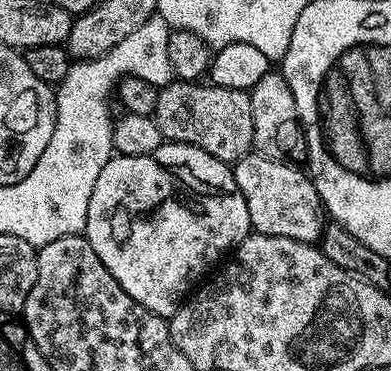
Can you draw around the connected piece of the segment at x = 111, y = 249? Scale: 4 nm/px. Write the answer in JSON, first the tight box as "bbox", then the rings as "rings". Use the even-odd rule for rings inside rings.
{"bbox":[84,141,251,319],"rings":[[[166,141],[146,157],[111,156],[100,171],[100,179],[96,179],[96,187],[92,187],[84,235],[92,243],[92,251],[100,255],[100,263],[112,271],[116,283],[136,303],[169,319],[182,306],[197,277],[205,269],[213,270],[251,232],[248,203],[236,187],[233,168],[208,151],[200,151],[200,147]]]}

